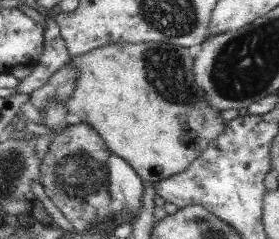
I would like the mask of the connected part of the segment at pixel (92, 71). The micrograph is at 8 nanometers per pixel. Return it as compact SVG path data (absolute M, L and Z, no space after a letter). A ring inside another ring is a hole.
M170 42L116 43L98 47L69 61L79 78L73 95L66 100L67 110L90 125L107 143L109 151L129 163L143 181L156 184L186 171L226 130L221 111L208 105L206 94L196 83L194 61L188 48Z

